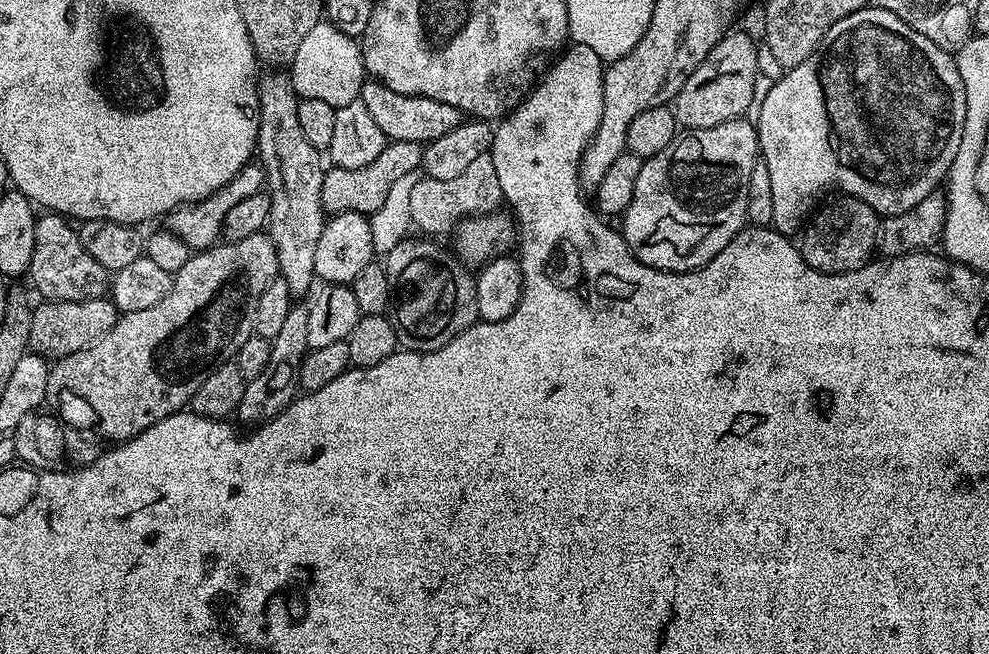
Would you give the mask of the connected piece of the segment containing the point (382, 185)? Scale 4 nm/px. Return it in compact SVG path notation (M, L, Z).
M397 140L385 143L382 154L362 166L362 170L346 170L335 166L329 167L324 173L322 182L322 206L325 213L360 212L363 216L371 217L379 210L382 202L386 202L386 194L390 194L390 186L405 174L417 171L424 163L423 147L414 142L398 142Z

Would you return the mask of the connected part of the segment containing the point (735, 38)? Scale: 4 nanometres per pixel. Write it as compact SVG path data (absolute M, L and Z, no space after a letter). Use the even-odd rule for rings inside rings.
M736 32L733 36L725 34L720 37L719 42L710 50L710 54L706 54L706 58L693 70L690 78L686 78L682 90L676 95L674 111L676 123L681 129L718 126L722 122L741 119L751 109L754 98L754 78L758 70L757 47L757 41L752 41L744 32Z

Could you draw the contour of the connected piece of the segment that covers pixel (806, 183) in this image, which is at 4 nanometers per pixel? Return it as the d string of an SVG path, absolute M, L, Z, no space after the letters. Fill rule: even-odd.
M875 6L858 9L854 14L834 22L834 26L826 30L814 54L810 54L806 62L787 69L780 77L780 81L770 86L770 94L766 94L766 102L762 102L762 110L755 113L756 137L760 140L759 155L766 162L766 170L770 170L770 191L774 198L774 218L771 227L785 234L799 233L802 225L809 219L810 213L817 207L816 199L823 194L824 188L841 188L839 190L841 193L857 196L881 217L911 210L912 207L918 206L918 202L922 202L922 198L926 198L941 187L940 179L944 180L947 177L958 154L965 122L966 90L962 86L962 74L958 70L953 53L934 46L930 38L922 38L918 30L906 26L906 22L890 14L890 10L882 10Z

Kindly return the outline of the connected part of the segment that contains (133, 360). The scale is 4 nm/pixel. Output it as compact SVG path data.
M258 231L250 234L250 238L242 238L242 242L234 242L233 244L220 242L211 248L197 251L189 256L192 257L188 261L185 259L179 265L180 269L175 269L172 288L166 294L166 298L162 298L162 302L158 302L158 306L149 306L147 310L123 313L117 319L116 325L110 330L110 334L106 334L98 342L94 342L94 346L86 346L86 350L78 350L78 354L64 356L51 365L48 374L48 396L52 398L56 396L57 402L60 403L58 415L61 420L81 430L87 429L89 427L87 424L100 420L101 434L106 439L112 440L108 442L131 440L133 436L142 434L150 426L154 426L154 422L162 422L162 418L166 418L170 414L185 411L191 405L192 396L198 390L198 386L202 386L202 382L206 382L206 378L210 378L210 374L214 374L214 370L218 370L218 366L229 363L242 344L254 334L258 298L262 298L262 290L266 290L266 286L270 286L270 282L277 279L280 270L276 257L276 247L272 245L271 235Z

